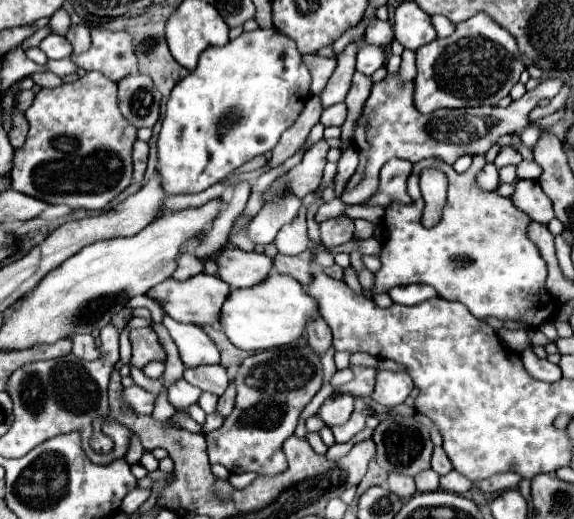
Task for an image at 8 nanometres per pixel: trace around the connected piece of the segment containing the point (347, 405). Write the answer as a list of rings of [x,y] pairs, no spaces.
[[[330,395],[324,405],[320,407],[320,411],[316,413],[316,417],[320,417],[324,421],[324,425],[334,427],[334,425],[342,425],[350,419],[350,413],[354,411],[354,397],[352,395]]]

